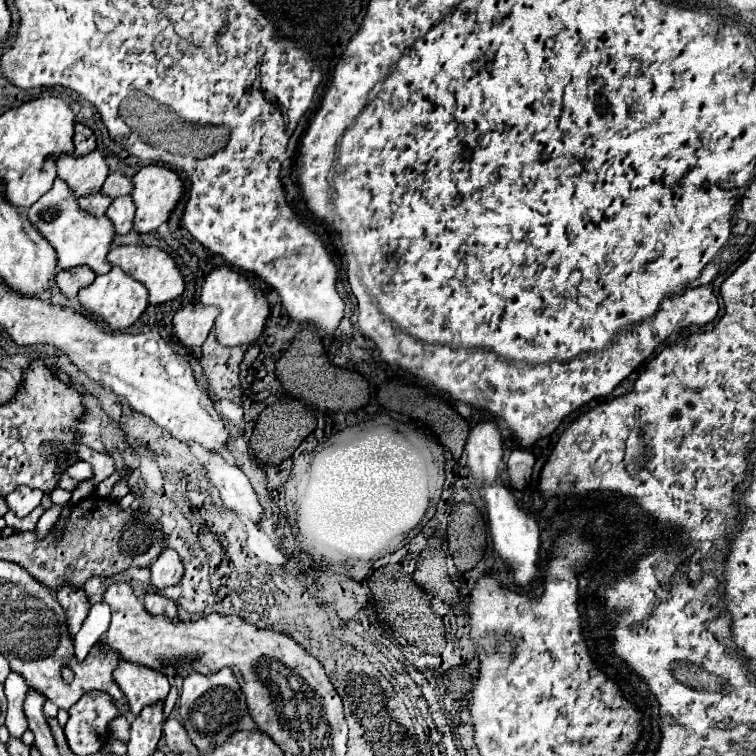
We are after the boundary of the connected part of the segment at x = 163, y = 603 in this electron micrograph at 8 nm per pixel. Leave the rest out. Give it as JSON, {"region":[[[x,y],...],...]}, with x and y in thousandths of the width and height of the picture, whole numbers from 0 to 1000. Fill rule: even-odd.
{"region":[[[196,783],[190,788],[190,802],[201,815],[222,815],[225,820],[233,820],[233,799],[212,783]]]}

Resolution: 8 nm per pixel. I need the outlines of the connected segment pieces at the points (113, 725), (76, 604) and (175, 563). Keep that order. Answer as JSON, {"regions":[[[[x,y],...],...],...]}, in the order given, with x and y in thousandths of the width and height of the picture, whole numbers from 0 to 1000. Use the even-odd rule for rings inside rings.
{"regions":[[[[156,947],[146,955],[146,974],[159,979],[159,981],[169,981],[172,974],[172,955],[167,947]]],[[[82,775],[77,780],[77,794],[79,794],[79,802],[85,804],[85,812],[90,815],[93,841],[101,841],[119,807],[116,791],[114,791],[111,780],[95,780],[90,775]]],[[[220,725],[220,728],[209,735],[209,741],[198,749],[198,757],[201,757],[198,772],[201,772],[201,778],[214,780],[214,778],[220,778],[220,775],[235,772],[238,765],[241,765],[241,754],[243,754],[243,751],[241,751],[238,735],[235,735],[230,728]]]]}

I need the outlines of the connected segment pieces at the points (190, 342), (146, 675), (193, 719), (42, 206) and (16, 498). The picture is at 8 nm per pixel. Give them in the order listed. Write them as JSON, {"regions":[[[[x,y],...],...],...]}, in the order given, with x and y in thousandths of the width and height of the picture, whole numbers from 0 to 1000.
{"regions":[[[[249,402],[246,407],[238,407],[230,415],[228,437],[246,460],[265,460],[275,447],[286,418],[288,418],[286,405]]],[[[172,876],[156,878],[151,899],[164,915],[167,937],[175,947],[183,947],[188,937],[206,931],[206,926],[220,926],[225,913],[222,897],[217,892]]],[[[294,884],[291,889],[278,894],[251,892],[249,897],[243,897],[243,907],[235,923],[235,944],[254,984],[265,995],[278,992],[286,984],[294,984],[302,974],[307,974],[315,966],[317,950],[325,942],[328,934],[323,918],[317,915],[317,905],[312,905],[312,897],[307,894],[304,884]]],[[[74,235],[71,246],[48,270],[42,270],[37,275],[37,291],[71,325],[79,354],[98,354],[106,349],[116,349],[127,362],[138,362],[148,354],[140,344],[146,320],[151,315],[148,294],[140,286],[124,288],[124,286],[108,280],[101,259],[79,235]]],[[[26,643],[26,646],[21,646],[19,651],[13,651],[13,653],[8,656],[8,667],[11,667],[11,672],[13,672],[21,683],[29,685],[29,683],[40,680],[40,677],[53,667],[56,656],[58,656],[56,648],[42,648],[42,646],[37,646],[37,643]]]]}

